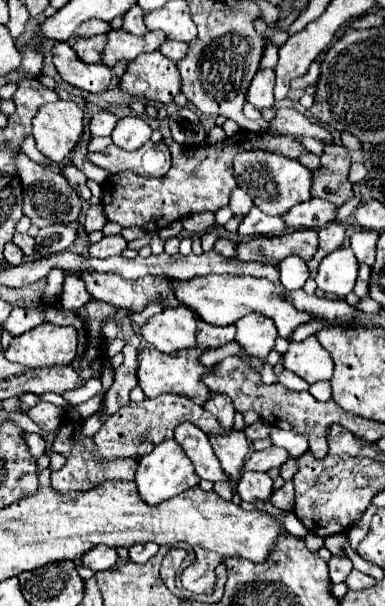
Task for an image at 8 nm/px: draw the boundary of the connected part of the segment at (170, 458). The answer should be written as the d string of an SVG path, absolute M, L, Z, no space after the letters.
M168 439L168 441L162 441L160 445L156 445L152 453L148 453L140 459L138 469L136 469L138 495L146 505L160 505L162 501L170 499L186 489L192 489L198 483L200 483L200 477L196 475L192 461L186 457L182 447L174 439Z

